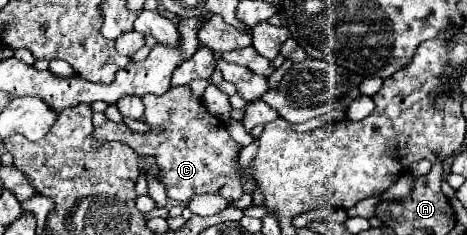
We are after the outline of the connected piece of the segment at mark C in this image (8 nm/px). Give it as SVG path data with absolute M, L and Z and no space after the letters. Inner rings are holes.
M188 85L170 87L170 91L160 97L144 95L142 101L146 109L140 121L150 127L146 133L132 131L124 123L106 121L102 127L94 127L92 139L98 143L118 141L134 149L140 157L138 169L142 175L148 175L148 169L144 169L144 157L152 155L158 165L156 179L166 185L166 195L180 205L186 205L192 195L204 193L220 193L230 203L242 197L242 181L238 177L240 147L226 131L226 125L204 107L200 97L192 95Z

